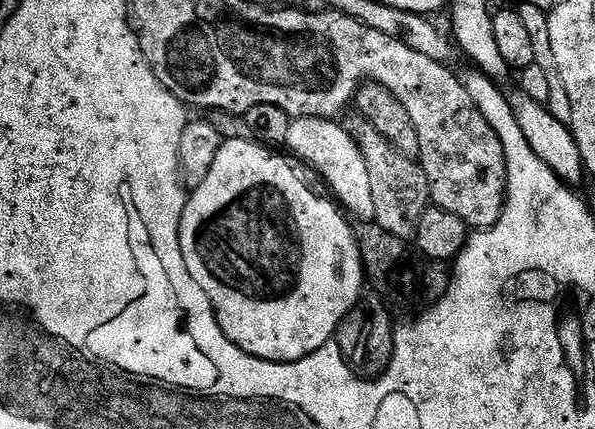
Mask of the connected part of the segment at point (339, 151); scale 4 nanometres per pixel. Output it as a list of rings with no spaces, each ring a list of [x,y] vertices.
[[[330,118],[294,119],[286,127],[289,132],[286,149],[291,149],[301,161],[308,162],[327,181],[328,188],[332,190],[330,193],[348,215],[356,214],[359,220],[374,219],[369,168],[360,150],[360,143],[355,138],[351,139],[350,132],[342,130],[337,123]]]

